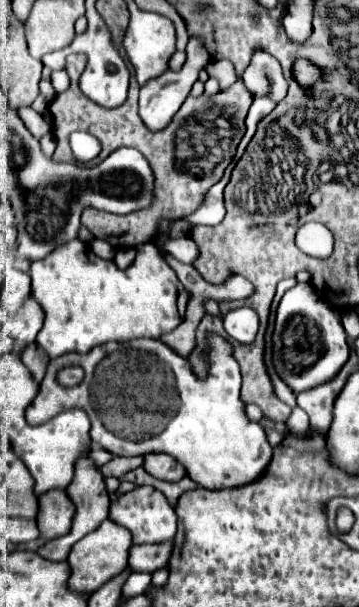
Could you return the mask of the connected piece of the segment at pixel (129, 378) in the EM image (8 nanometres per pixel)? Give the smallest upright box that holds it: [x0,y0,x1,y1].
[26,335,272,489]

